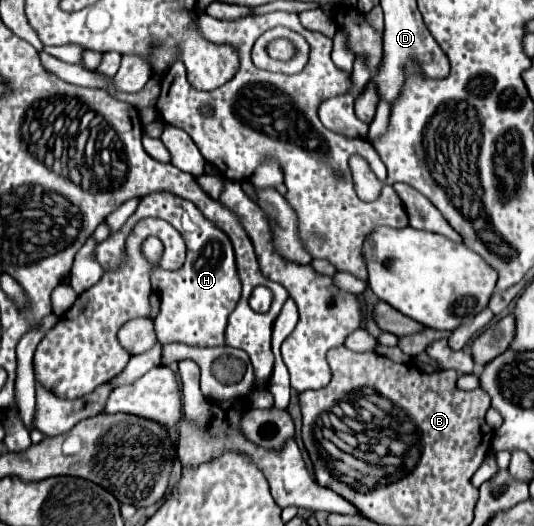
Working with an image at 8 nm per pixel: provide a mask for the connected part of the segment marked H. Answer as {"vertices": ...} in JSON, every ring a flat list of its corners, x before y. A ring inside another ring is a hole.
{"vertices":[[169,192,147,194,145,198,141,198,137,210,129,216,123,228,97,246,95,254,99,264,103,268,119,266,125,254,125,238,129,236,133,226,147,216,167,220,171,226,179,230,179,234,185,238,187,244,187,260,183,268,167,272,155,266,151,272,153,292,161,300,161,310,159,316,155,318,155,332,159,342,161,344,185,342,189,346,197,346,197,344,223,346,227,318,241,298,241,282,235,270,235,252,233,252,233,244,229,242,229,236,219,226,213,226,213,222,209,222,201,214,201,210,197,210,189,200]]}

